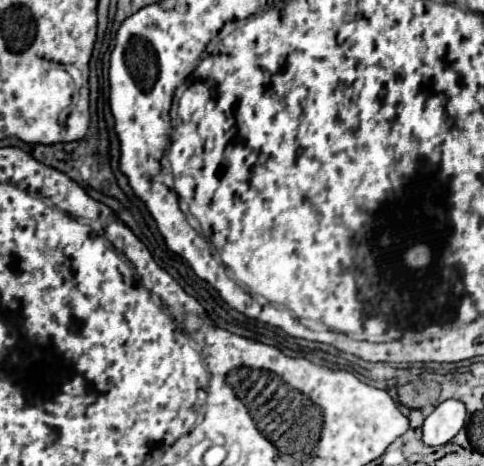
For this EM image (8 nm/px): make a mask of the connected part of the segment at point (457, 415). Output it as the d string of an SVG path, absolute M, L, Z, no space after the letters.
M442 401L422 423L422 443L428 447L446 445L466 425L466 409L462 401Z

